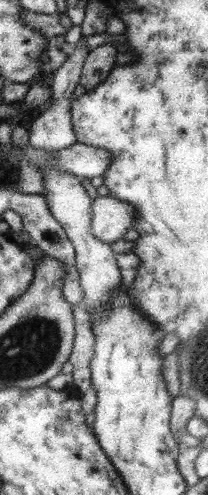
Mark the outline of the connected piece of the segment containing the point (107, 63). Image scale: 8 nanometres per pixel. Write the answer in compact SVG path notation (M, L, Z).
M103 43L88 52L79 81L87 93L108 77L110 71L116 66L118 54L115 44L111 43Z

